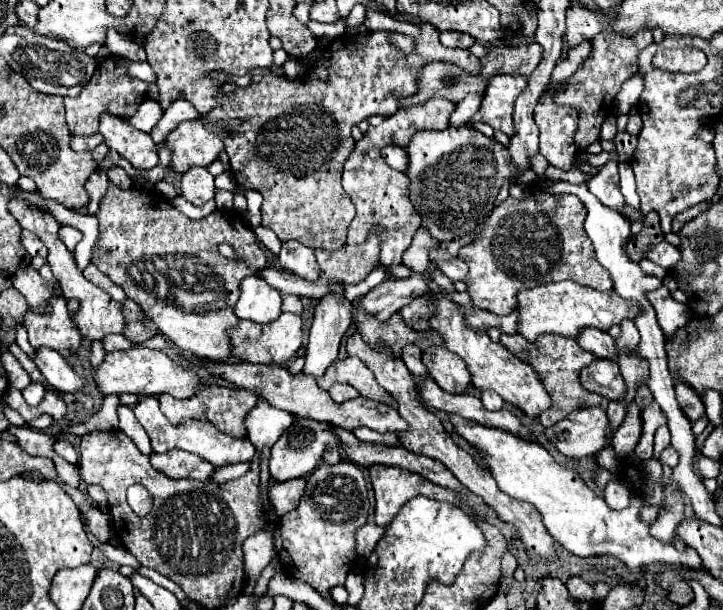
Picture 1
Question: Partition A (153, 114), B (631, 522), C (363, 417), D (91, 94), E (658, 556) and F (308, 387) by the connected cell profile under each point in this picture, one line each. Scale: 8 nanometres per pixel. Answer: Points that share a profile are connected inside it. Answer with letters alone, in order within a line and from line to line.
A
B E
C F
D

